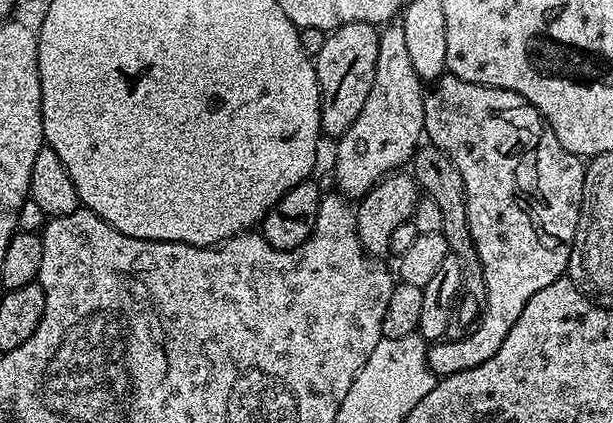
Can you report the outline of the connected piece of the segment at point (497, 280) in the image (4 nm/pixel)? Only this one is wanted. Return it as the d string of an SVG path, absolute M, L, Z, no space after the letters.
M443 75L429 86L424 99L424 127L429 144L447 153L452 163L460 167L460 175L464 175L468 227L486 284L486 299L478 329L459 341L443 339L433 346L431 369L435 378L441 379L488 363L488 359L500 351L500 343L508 339L508 331L512 331L512 323L520 319L520 311L524 311L528 299L532 299L536 291L544 291L548 283L556 283L556 279L569 270L570 252L582 214L586 165L583 158L560 147L560 139L556 139L528 99L516 91L468 83L459 77Z

